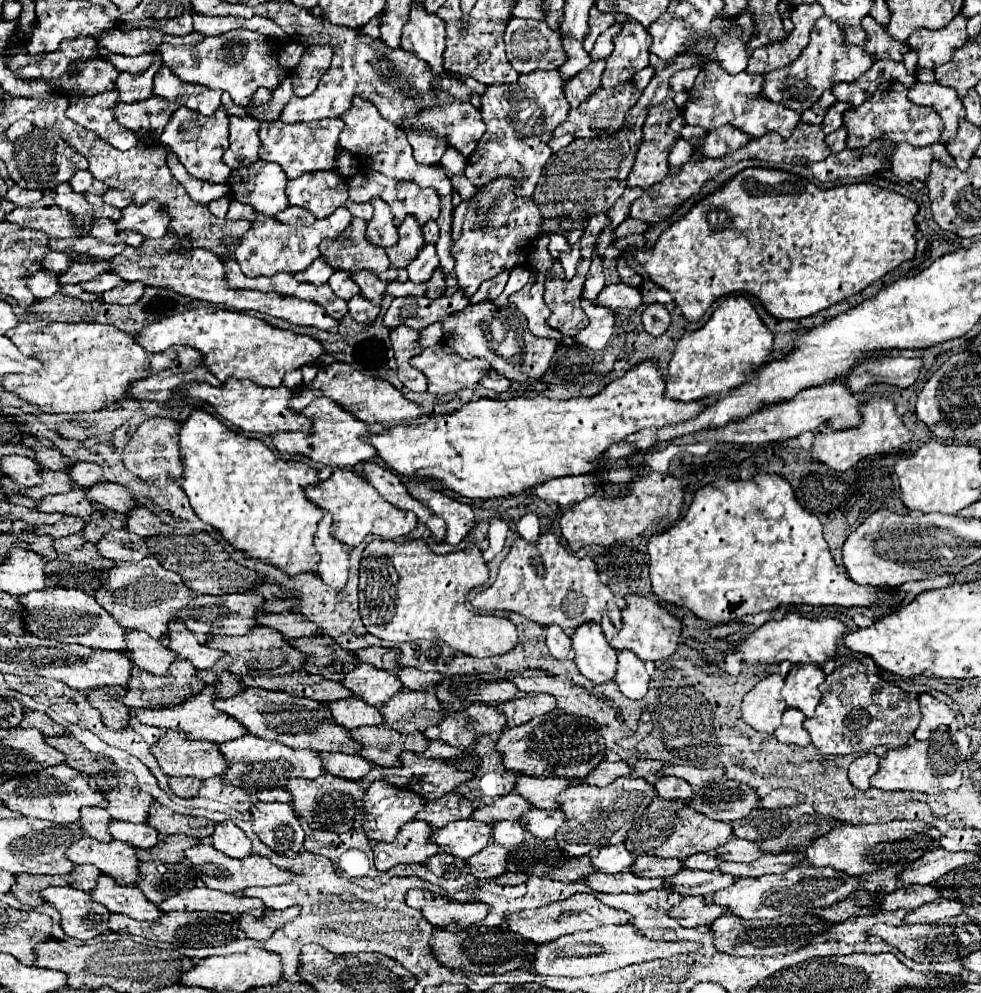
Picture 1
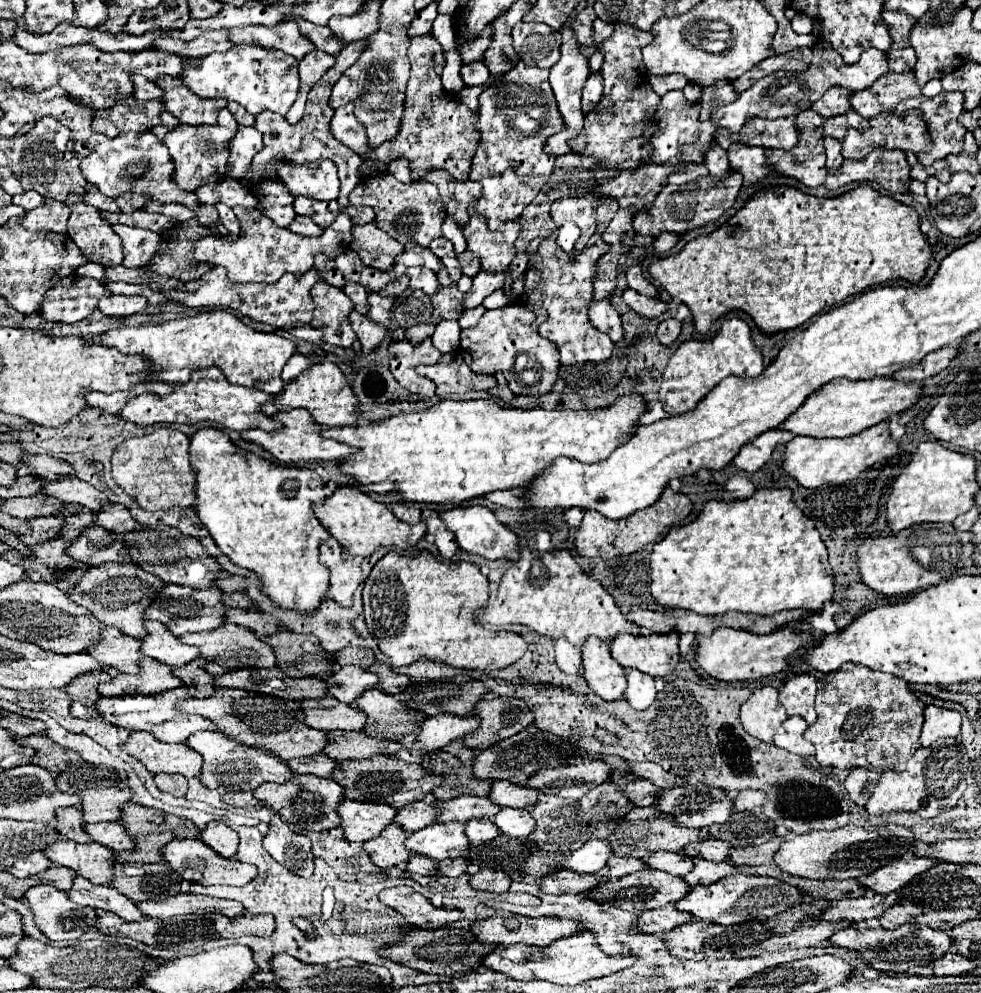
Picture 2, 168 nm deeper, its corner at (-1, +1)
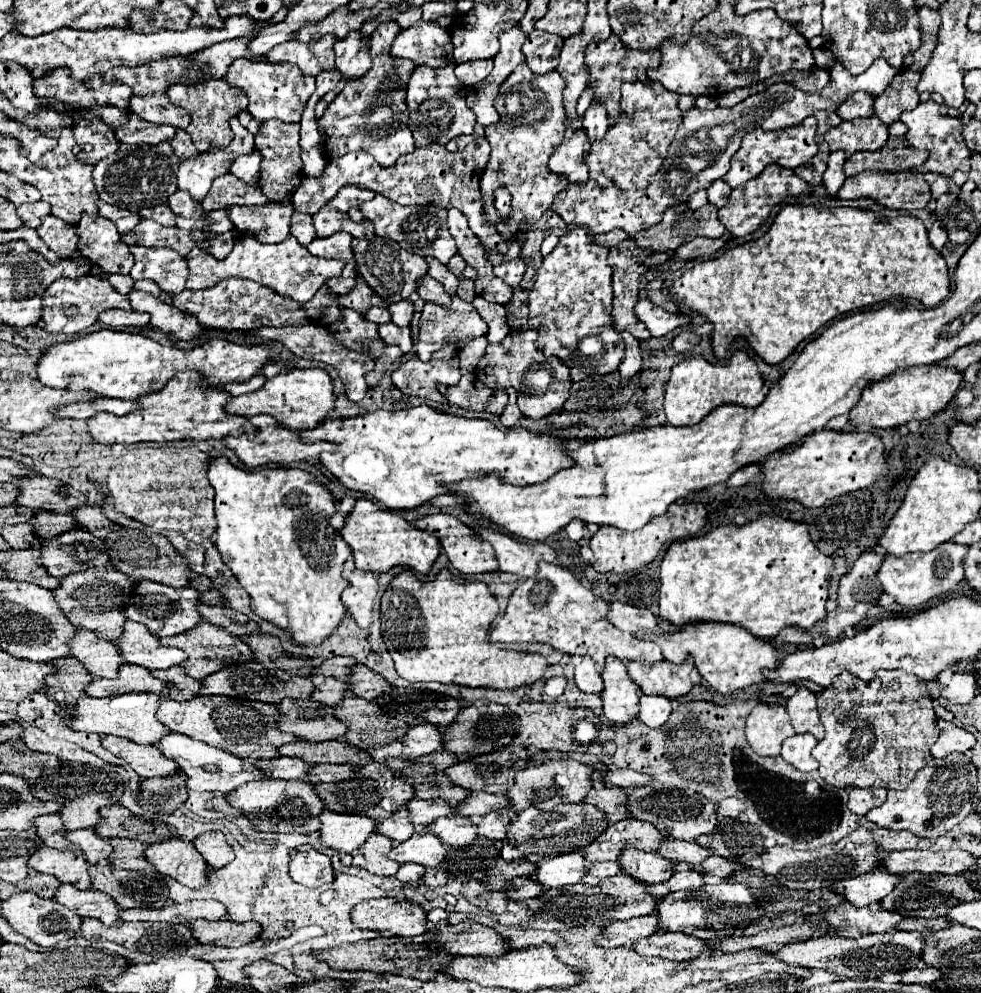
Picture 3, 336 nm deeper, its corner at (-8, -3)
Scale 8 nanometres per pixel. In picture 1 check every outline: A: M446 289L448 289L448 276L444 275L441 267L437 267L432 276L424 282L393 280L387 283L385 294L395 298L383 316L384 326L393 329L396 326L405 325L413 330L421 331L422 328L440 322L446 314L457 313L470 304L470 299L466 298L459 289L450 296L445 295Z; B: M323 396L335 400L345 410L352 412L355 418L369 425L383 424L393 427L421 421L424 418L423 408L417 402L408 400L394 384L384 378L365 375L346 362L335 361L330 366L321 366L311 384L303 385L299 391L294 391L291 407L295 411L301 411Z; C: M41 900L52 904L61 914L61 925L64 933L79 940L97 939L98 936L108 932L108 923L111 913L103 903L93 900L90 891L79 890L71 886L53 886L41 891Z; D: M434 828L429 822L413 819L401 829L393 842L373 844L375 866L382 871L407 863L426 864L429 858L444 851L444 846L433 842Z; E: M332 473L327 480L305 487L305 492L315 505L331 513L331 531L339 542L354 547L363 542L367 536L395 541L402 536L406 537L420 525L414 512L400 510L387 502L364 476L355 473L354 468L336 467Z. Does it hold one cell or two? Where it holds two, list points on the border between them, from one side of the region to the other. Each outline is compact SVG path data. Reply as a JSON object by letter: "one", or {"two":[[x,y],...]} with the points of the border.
{"A":{"two":[[444,295],[435,298],[426,296],[395,297]]},"B":"one","C":"one","D":"one","E":"one"}

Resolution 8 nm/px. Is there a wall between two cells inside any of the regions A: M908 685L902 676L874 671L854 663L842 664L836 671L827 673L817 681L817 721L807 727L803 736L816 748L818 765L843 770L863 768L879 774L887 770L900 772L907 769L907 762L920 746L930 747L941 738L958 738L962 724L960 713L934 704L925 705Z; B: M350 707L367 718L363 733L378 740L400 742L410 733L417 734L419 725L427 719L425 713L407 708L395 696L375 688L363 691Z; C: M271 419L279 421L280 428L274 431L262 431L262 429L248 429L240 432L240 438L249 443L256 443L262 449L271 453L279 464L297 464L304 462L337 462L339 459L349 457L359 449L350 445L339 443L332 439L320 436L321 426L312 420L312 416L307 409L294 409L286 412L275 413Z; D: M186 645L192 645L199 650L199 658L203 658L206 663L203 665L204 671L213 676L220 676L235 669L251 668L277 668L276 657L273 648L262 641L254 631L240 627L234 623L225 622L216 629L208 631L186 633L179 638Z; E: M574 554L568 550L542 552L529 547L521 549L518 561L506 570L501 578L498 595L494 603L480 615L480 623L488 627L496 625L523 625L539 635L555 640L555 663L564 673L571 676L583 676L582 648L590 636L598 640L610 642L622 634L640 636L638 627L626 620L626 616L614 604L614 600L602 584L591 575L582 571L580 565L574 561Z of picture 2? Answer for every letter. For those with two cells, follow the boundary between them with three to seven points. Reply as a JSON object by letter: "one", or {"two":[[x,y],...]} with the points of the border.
{"A":{"two":[[926,705],[923,708],[924,719],[918,742],[921,745]]},"B":"one","C":"one","D":"one","E":{"two":[[555,640],[564,637],[581,649]]}}

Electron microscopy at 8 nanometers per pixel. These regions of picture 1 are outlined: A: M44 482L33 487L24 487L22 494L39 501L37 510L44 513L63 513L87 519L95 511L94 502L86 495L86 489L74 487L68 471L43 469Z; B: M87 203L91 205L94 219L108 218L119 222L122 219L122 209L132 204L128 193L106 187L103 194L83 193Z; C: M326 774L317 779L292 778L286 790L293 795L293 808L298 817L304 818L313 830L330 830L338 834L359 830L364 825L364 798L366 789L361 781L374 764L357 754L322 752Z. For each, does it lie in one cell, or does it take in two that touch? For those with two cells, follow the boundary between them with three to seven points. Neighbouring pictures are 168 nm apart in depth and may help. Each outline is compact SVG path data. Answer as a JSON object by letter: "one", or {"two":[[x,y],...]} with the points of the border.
{"A":{"two":[[73,486],[62,493],[44,496],[40,501]]},"B":{"two":[[101,195],[100,197],[106,203],[116,206],[121,211]]},"C":{"two":[[326,774],[331,773],[339,777],[354,779],[360,784]]}}

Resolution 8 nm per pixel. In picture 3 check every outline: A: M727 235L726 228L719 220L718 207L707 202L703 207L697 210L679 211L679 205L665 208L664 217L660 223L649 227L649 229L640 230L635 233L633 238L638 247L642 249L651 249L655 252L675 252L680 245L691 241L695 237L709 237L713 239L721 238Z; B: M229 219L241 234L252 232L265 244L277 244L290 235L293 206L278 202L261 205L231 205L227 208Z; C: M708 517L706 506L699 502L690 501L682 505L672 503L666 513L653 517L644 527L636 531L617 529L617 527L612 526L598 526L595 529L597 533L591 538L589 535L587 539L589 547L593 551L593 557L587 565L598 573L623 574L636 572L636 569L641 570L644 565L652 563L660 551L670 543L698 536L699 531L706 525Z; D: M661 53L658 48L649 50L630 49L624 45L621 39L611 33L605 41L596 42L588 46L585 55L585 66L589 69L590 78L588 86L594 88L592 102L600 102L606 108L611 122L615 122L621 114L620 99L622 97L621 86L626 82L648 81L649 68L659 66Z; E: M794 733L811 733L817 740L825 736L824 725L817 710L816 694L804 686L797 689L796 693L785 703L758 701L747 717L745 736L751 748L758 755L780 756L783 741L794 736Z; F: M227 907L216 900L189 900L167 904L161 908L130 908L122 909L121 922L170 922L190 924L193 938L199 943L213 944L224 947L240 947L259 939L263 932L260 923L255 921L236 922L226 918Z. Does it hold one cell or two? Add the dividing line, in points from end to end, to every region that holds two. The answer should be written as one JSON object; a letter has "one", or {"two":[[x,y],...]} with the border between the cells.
{"A":"one","B":"one","C":"one","D":"one","E":{"two":[[784,703],[783,706],[789,717],[790,725],[796,732]]},"F":{"two":[[225,918],[221,917],[215,920],[197,918],[190,923]]}}

